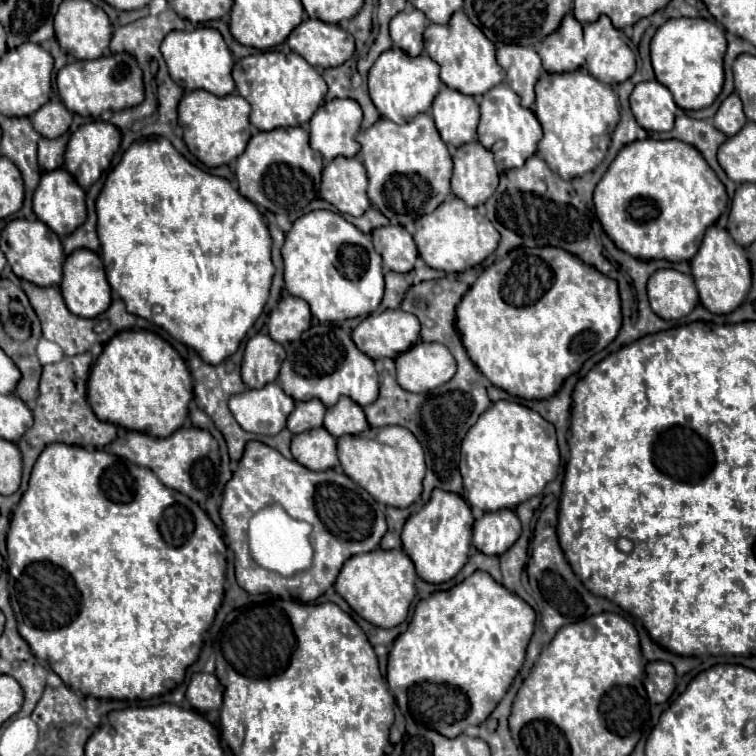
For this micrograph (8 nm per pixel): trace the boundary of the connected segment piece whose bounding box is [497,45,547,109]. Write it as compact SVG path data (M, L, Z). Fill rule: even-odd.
M507 45L507 47L499 47L497 49L497 63L507 71L507 77L505 77L505 83L521 97L521 105L531 109L533 103L535 103L535 83L541 77L541 70L547 71L543 67L543 59L541 55L537 53L537 47L523 47L523 45Z

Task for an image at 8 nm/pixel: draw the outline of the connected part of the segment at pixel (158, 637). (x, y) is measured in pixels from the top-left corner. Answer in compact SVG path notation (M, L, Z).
M51 443L43 449L31 471L29 487L13 511L11 527L7 533L9 573L17 581L19 605L23 611L23 615L17 617L19 633L29 643L39 663L55 671L61 681L75 693L91 695L97 699L151 699L155 695L163 695L165 691L181 685L187 667L197 661L203 645L203 633L211 627L223 599L227 565L225 555L227 547L223 543L223 537L217 531L215 523L207 517L207 513L187 495L159 483L149 469L133 465L131 461L103 449L89 451L77 445Z

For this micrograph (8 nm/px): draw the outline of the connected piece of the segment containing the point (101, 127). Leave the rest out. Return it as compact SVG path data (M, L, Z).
M101 119L85 123L71 135L71 139L67 143L65 169L71 171L75 181L87 191L103 175L103 171L111 165L113 155L119 149L119 143L121 143L121 133L113 123L107 123Z

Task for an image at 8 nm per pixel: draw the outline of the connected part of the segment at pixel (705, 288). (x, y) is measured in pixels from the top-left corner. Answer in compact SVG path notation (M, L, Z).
M715 225L707 229L697 255L691 259L691 275L695 279L703 307L711 313L735 311L743 303L751 287L751 265L747 261L745 249L739 247L725 229Z

